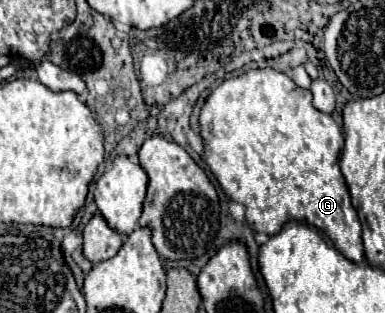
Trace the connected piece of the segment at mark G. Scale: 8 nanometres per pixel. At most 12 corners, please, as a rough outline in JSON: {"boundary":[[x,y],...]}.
{"boundary":[[272,67],[226,79],[204,163],[272,235],[288,217],[350,261],[362,227],[344,137]]}

